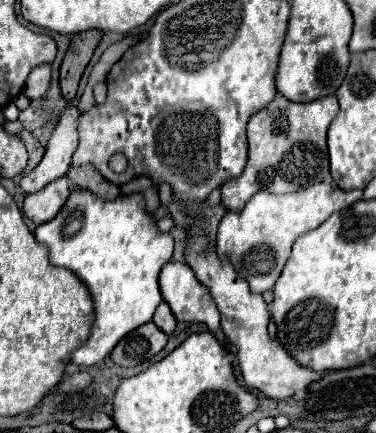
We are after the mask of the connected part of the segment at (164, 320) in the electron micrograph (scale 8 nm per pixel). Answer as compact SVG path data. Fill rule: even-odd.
M161 302L159 304L159 308L155 310L155 316L153 316L153 322L163 330L163 332L167 332L167 334L171 334L173 330L175 330L175 316L173 316L173 312L171 312L171 308L169 308L169 304L167 302Z

